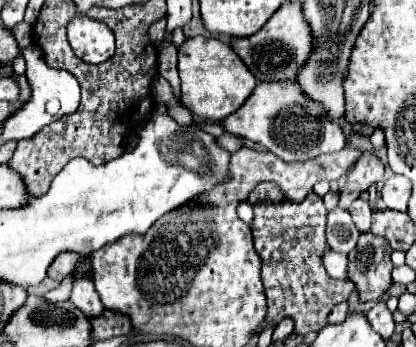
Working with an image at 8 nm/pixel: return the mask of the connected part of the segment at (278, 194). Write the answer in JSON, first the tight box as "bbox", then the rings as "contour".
{"bbox":[248,181,282,205],"contour":[[[264,181],[264,183],[258,183],[250,195],[248,195],[248,201],[254,205],[254,203],[260,203],[262,199],[282,199],[282,189],[276,185],[276,183],[270,183],[270,181]]]}

